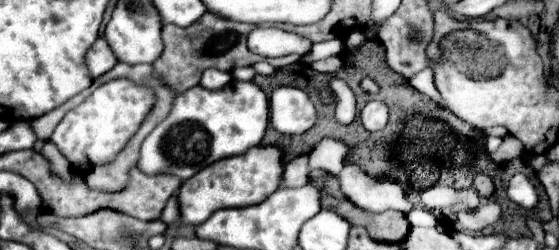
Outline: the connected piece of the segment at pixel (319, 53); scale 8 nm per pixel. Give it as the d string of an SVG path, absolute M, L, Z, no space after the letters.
M335 38L333 40L313 44L313 48L308 54L303 55L300 61L303 64L310 65L314 60L324 59L331 55L338 55L344 52L345 46L342 40Z

